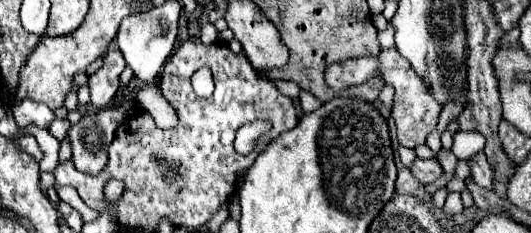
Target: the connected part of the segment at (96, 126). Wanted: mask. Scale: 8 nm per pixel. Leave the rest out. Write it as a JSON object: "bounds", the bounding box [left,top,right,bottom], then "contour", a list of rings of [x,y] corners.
{"bounds":[68,107,128,175],"contour":[[[108,107],[92,115],[84,115],[70,127],[68,139],[72,145],[74,167],[86,175],[98,175],[108,163],[108,145],[114,131],[128,117],[124,107]]]}

